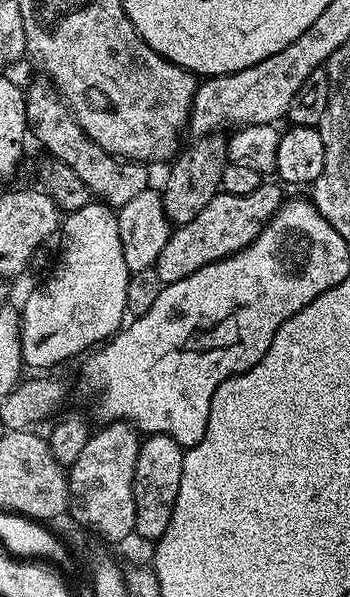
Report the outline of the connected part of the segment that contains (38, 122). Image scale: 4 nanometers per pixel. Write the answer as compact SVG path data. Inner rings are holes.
M48 80L40 81L24 87L25 115L27 116L27 124L31 127L32 137L37 137L38 144L49 153L50 159L67 164L67 168L71 168L71 172L75 172L75 176L79 176L79 180L83 180L83 184L87 184L90 195L94 199L104 202L110 208L119 208L123 204L128 204L134 196L139 196L139 192L150 189L149 174L145 171L148 169L142 163L115 158L103 148L99 148L99 144L91 141L83 132L81 125L73 119L73 112L65 105L61 95L57 93L57 87Z

